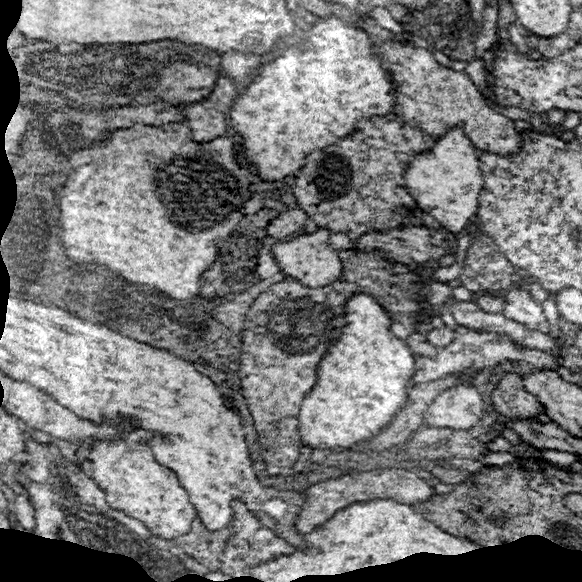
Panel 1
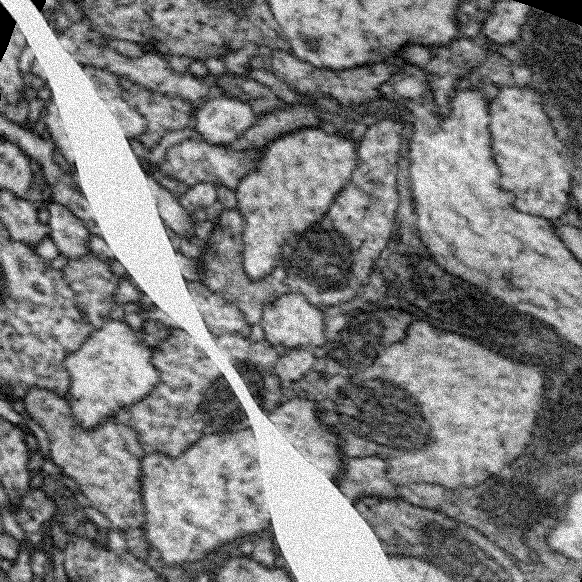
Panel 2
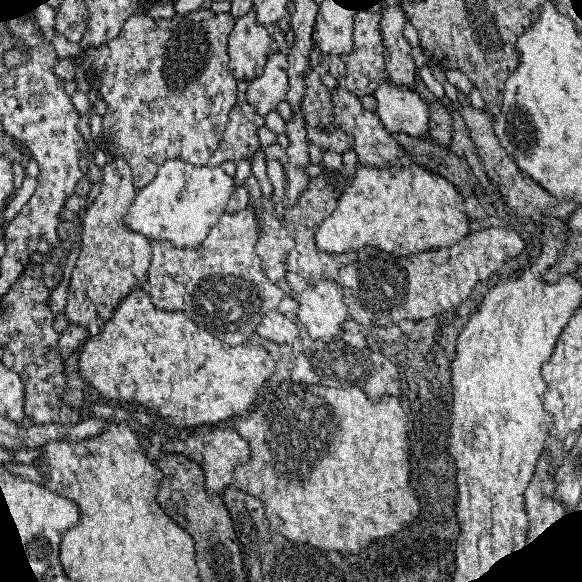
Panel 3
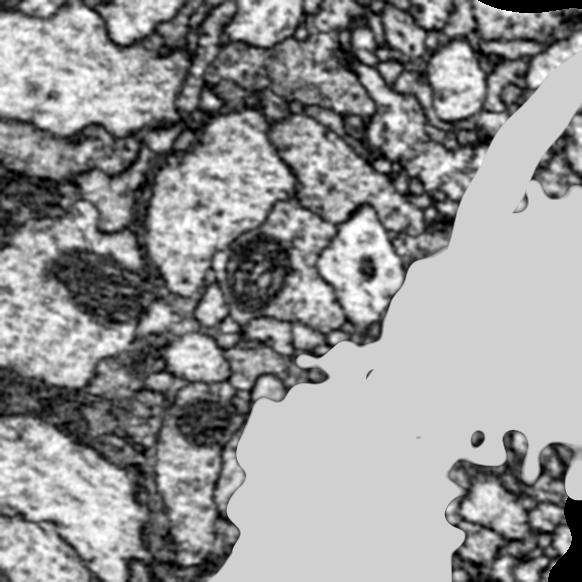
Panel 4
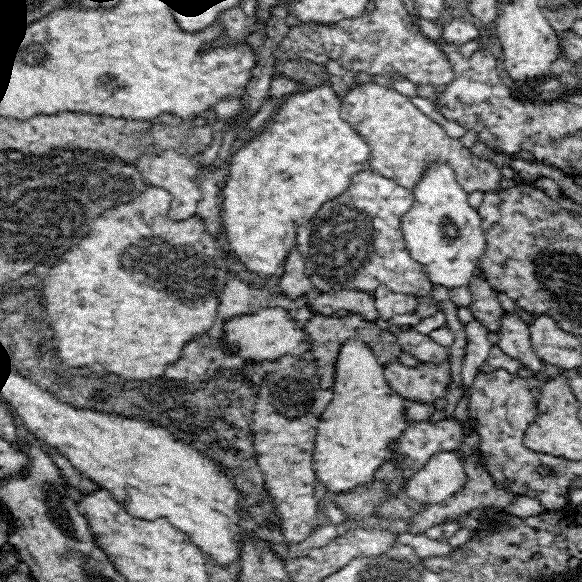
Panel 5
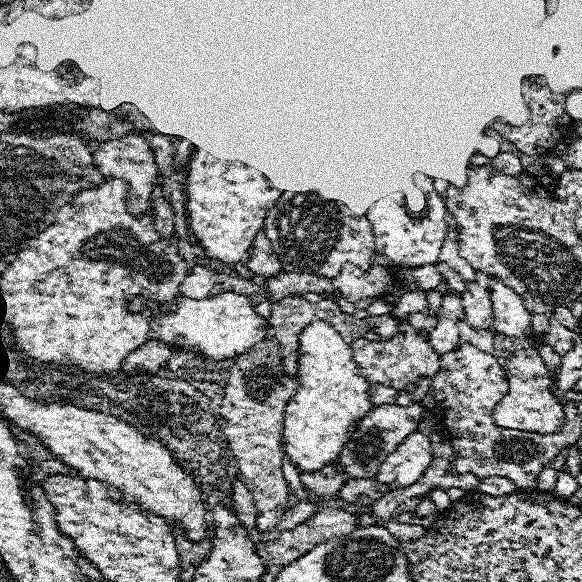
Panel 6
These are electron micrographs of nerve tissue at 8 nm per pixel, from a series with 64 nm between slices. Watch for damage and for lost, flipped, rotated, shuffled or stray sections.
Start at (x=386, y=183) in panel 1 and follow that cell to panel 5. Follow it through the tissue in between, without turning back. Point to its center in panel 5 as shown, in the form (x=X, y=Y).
(x=355, y=241)

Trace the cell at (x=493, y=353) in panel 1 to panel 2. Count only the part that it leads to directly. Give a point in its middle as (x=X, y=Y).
(x=194, y=161)

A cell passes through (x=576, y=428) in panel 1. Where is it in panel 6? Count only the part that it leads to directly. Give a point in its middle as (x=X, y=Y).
(x=531, y=406)

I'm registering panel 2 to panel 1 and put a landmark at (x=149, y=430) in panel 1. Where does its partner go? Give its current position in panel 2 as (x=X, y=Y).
(x=497, y=203)

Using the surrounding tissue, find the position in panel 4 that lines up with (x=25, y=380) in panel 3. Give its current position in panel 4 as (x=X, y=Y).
(x=262, y=51)

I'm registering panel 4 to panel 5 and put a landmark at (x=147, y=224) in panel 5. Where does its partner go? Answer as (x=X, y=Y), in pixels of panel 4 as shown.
(x=69, y=238)

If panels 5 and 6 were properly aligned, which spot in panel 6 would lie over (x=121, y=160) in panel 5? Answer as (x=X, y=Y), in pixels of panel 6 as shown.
(x=85, y=148)

